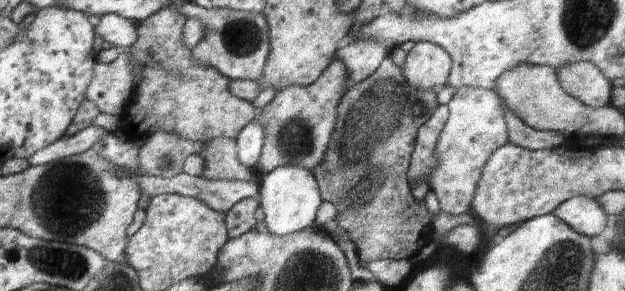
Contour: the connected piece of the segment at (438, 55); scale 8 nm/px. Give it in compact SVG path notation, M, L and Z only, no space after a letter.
M418 42L402 66L406 80L419 90L438 90L449 83L453 57L438 44Z

